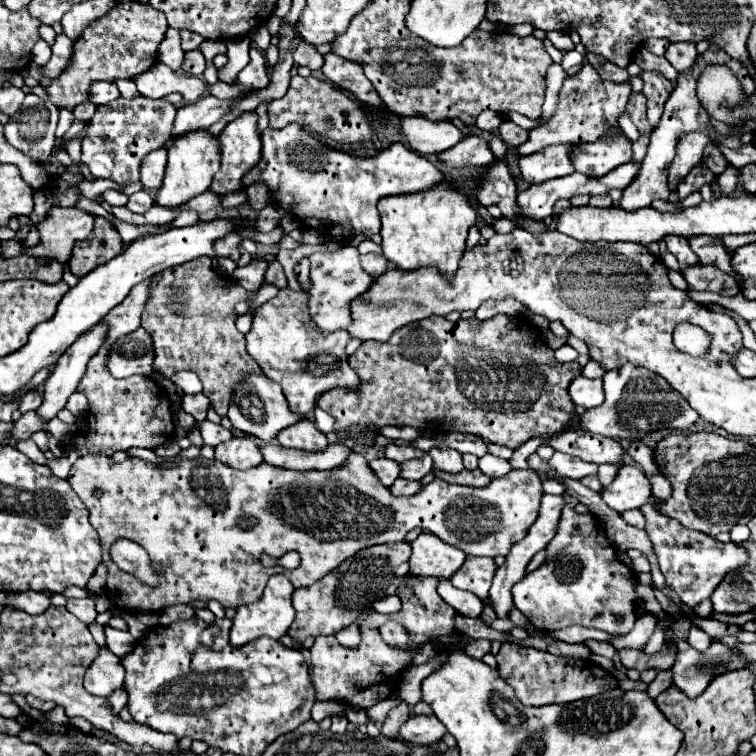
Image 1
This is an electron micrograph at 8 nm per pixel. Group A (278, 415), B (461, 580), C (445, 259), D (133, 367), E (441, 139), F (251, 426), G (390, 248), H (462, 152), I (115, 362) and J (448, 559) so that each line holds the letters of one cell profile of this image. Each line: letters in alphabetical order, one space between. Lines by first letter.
A F
B
C G
D I
E
H
J

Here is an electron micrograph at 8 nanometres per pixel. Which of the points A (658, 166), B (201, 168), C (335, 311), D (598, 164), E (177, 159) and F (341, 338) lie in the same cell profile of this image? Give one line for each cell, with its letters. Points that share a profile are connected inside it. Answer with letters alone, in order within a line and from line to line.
A
B E
C
D
F

